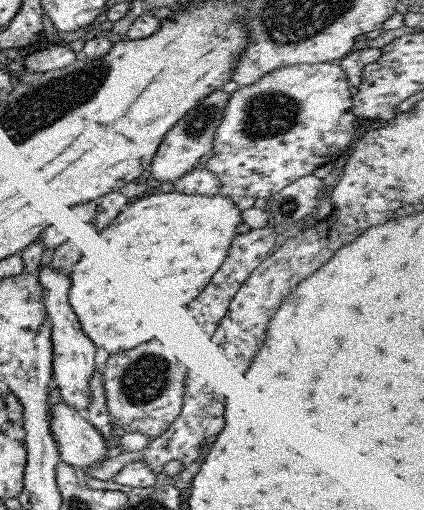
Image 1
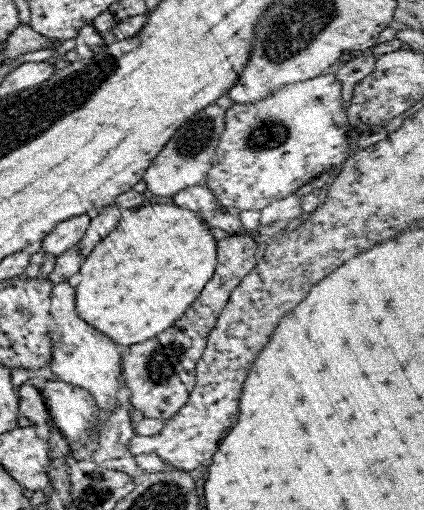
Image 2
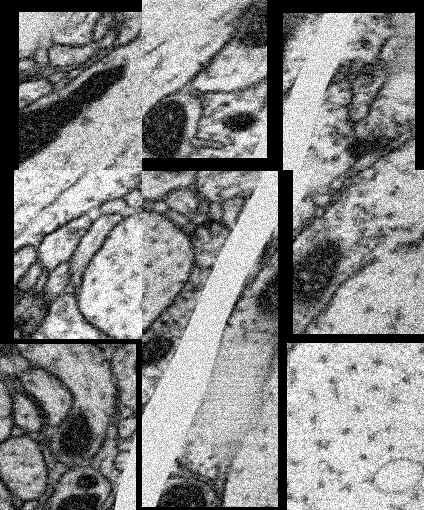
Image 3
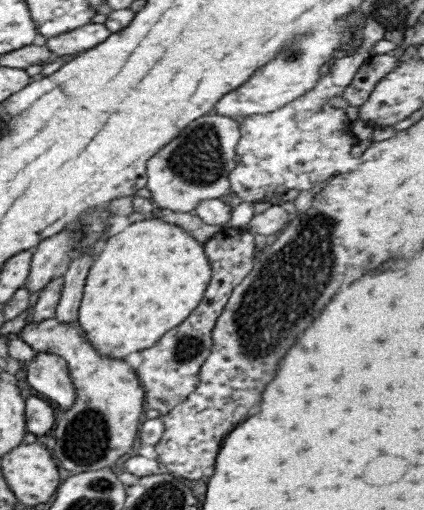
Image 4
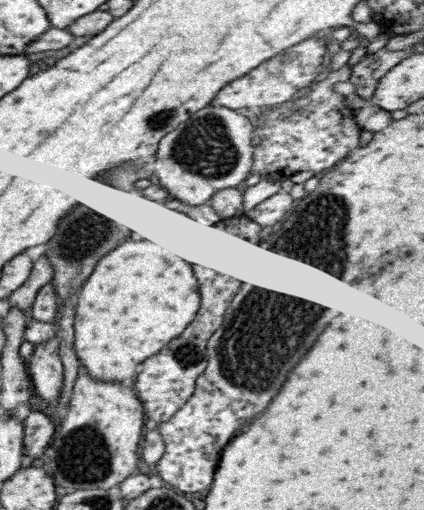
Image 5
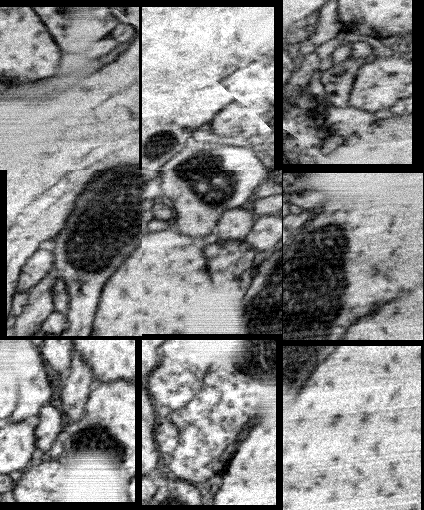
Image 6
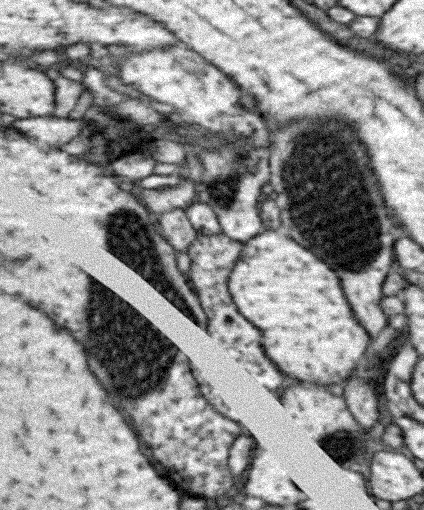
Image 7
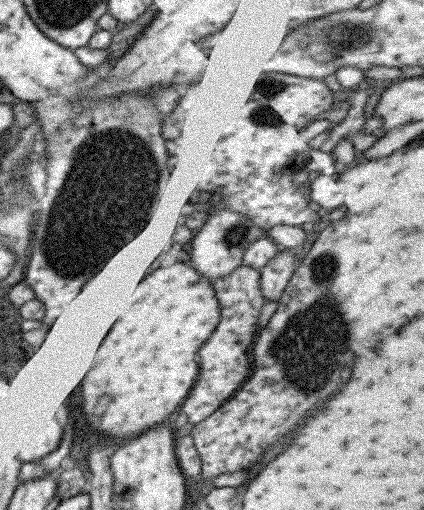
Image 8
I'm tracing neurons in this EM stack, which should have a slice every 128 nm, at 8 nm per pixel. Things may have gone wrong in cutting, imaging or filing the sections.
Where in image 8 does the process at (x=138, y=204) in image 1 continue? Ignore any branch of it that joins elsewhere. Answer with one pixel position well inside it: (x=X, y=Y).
(x=136, y=377)

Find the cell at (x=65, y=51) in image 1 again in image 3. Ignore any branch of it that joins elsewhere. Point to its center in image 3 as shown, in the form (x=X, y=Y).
(x=25, y=93)

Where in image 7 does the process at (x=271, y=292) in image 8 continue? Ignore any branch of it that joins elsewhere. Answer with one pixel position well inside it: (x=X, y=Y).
(x=175, y=226)

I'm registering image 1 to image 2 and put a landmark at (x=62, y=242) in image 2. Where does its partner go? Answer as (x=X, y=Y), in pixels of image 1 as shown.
(x=56, y=248)

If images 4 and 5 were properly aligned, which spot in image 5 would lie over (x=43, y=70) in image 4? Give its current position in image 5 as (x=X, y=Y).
(x=48, y=57)

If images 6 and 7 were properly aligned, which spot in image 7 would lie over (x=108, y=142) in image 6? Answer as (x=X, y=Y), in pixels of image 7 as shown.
(x=335, y=116)

